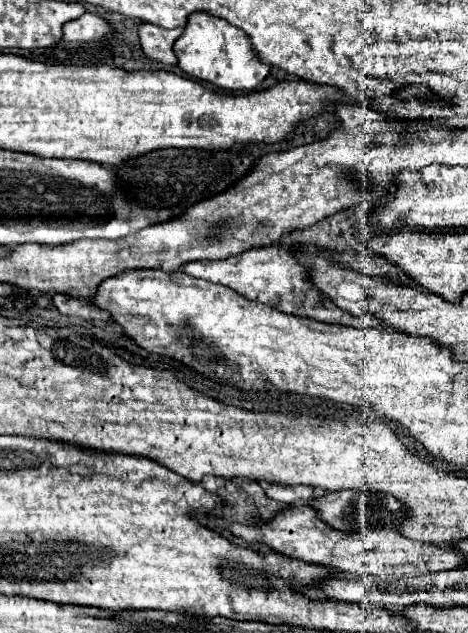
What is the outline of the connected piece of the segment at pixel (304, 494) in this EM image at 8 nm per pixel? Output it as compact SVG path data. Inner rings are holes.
M264 483L264 491L270 499L276 499L280 503L292 505L296 501L310 501L314 497L314 489L312 487L282 487L282 485L268 485Z

